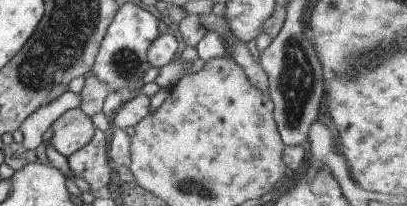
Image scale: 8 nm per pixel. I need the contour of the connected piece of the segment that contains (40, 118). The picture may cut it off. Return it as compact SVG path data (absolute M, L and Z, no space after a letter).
M66 91L57 96L55 100L47 102L45 106L39 106L35 112L31 112L19 126L22 135L21 145L25 150L33 150L41 142L45 130L49 130L49 126L53 124L53 120L59 118L66 110L77 108L81 102L78 94Z

